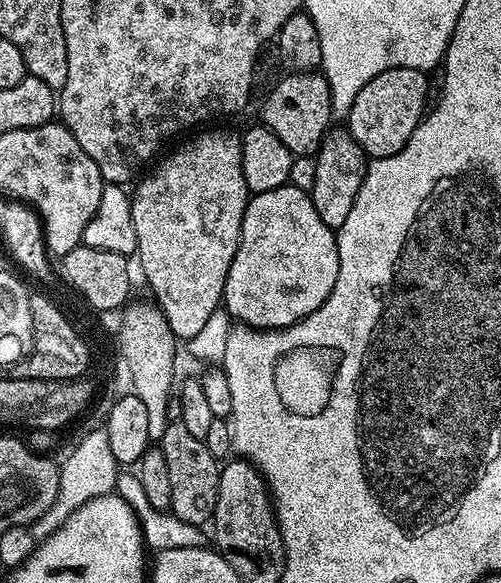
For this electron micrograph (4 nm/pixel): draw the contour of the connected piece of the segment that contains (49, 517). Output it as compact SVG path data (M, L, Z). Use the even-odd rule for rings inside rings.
M104 429L87 430L86 436L70 451L70 456L60 463L60 489L56 501L49 511L32 525L35 540L42 541L45 535L59 530L70 518L73 511L79 511L86 504L101 500L111 494L117 485L120 464L112 457L112 448L108 442L108 433Z

